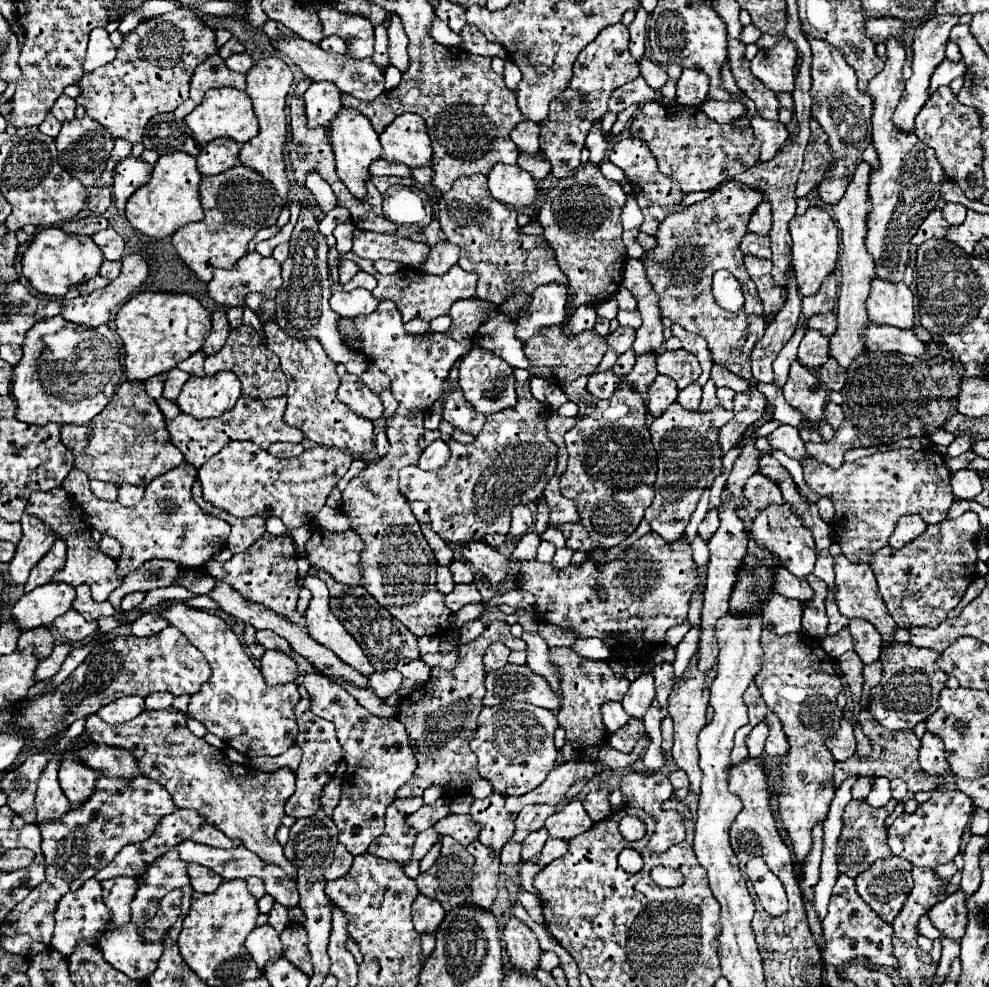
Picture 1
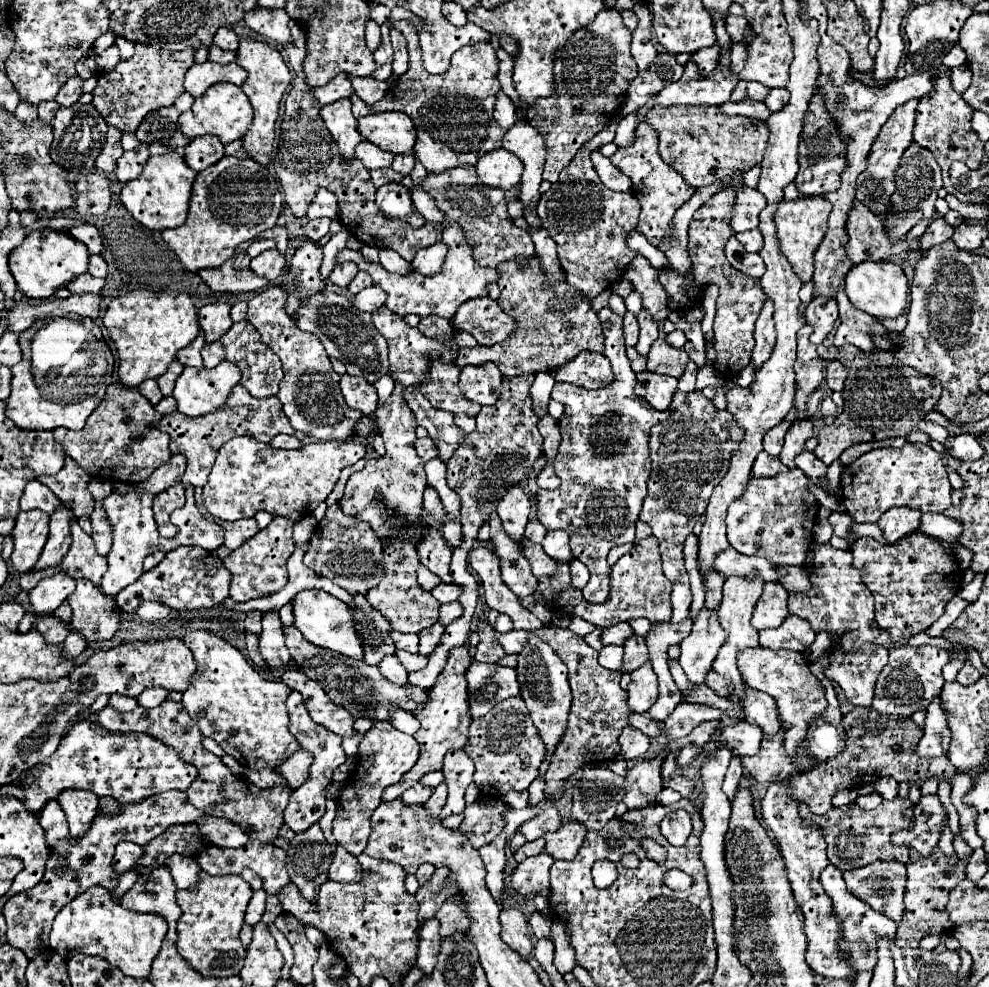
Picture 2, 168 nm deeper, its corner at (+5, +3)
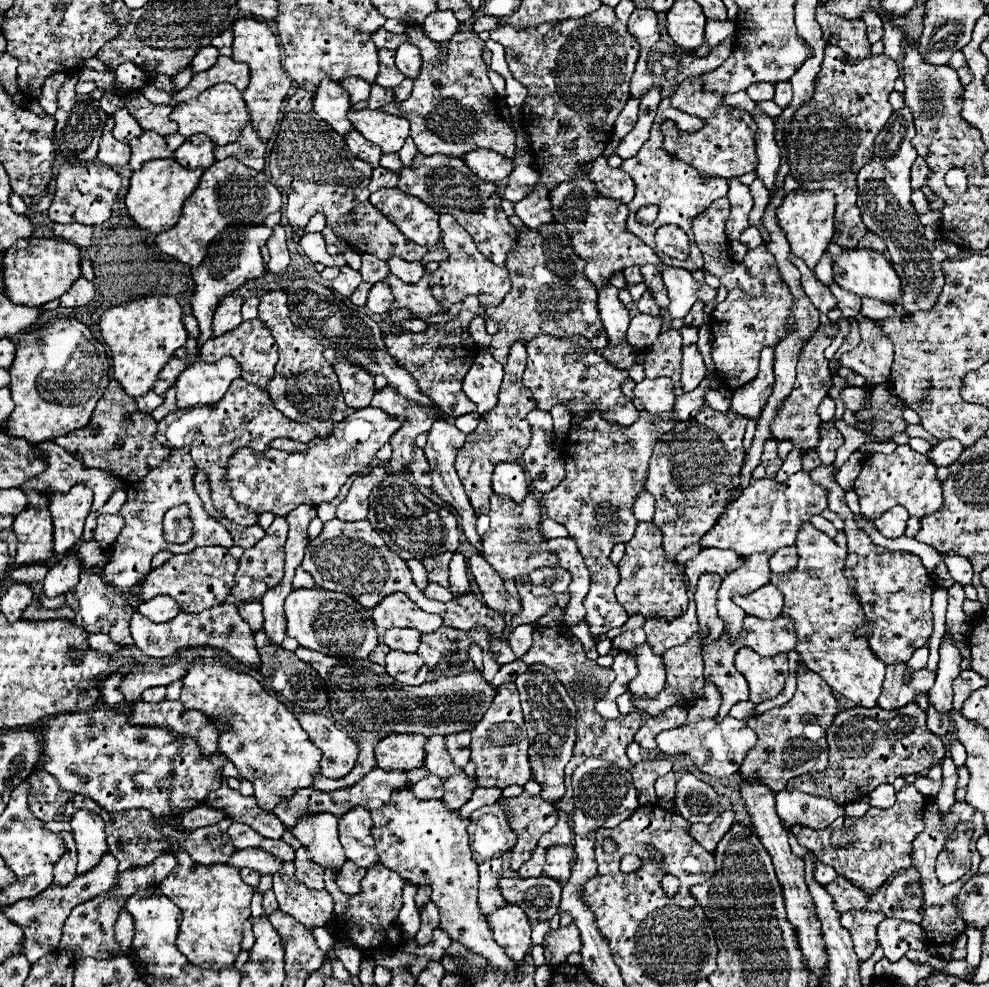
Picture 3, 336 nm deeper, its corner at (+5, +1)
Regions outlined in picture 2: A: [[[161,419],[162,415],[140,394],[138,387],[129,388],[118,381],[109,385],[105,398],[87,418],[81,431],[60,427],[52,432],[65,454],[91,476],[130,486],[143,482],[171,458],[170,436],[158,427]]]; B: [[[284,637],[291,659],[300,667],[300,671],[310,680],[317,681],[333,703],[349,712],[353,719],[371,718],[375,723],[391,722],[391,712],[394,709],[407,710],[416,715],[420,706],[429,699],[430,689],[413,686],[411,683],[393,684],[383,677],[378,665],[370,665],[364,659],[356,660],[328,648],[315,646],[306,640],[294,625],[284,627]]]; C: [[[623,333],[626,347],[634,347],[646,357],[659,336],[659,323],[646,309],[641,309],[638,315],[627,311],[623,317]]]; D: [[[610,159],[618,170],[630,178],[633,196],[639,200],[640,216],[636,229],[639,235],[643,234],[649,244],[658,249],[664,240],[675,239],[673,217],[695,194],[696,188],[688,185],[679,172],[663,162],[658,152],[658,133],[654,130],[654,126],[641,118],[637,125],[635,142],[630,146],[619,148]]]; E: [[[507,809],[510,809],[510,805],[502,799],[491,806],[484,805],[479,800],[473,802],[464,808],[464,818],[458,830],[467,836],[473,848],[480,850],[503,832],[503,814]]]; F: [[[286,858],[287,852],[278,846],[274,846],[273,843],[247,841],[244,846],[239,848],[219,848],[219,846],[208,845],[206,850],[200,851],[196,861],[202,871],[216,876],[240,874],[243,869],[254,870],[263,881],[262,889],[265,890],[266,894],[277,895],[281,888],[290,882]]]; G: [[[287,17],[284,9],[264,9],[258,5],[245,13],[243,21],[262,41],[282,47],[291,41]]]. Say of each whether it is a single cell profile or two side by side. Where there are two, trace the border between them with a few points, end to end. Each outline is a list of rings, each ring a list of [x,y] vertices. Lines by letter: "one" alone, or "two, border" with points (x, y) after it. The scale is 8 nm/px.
A: one
B: one
C: two, border (636, 315), (639, 333), (634, 347)
D: one
E: one
F: one
G: one

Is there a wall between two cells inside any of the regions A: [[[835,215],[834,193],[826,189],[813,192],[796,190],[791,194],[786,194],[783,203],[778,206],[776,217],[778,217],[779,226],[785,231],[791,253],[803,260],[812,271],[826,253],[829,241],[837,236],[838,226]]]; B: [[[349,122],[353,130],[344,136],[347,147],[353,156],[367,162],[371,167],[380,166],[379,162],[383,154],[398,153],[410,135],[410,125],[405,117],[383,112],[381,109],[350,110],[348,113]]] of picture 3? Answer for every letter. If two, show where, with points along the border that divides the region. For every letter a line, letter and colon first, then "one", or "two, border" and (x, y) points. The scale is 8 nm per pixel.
A: one
B: two, border (353, 129), (356, 129), (384, 153)

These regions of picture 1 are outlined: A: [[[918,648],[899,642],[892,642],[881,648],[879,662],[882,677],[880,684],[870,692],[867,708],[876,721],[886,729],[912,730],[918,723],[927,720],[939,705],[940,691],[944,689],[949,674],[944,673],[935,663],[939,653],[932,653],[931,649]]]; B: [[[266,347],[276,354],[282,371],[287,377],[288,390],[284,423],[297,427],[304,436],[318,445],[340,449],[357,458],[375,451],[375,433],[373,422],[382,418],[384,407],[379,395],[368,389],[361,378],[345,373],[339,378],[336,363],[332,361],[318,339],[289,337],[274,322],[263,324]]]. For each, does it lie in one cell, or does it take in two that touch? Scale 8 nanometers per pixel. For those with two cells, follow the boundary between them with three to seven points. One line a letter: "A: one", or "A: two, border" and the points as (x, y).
A: one
B: two, border (340, 378), (336, 396), (355, 412), (373, 421)

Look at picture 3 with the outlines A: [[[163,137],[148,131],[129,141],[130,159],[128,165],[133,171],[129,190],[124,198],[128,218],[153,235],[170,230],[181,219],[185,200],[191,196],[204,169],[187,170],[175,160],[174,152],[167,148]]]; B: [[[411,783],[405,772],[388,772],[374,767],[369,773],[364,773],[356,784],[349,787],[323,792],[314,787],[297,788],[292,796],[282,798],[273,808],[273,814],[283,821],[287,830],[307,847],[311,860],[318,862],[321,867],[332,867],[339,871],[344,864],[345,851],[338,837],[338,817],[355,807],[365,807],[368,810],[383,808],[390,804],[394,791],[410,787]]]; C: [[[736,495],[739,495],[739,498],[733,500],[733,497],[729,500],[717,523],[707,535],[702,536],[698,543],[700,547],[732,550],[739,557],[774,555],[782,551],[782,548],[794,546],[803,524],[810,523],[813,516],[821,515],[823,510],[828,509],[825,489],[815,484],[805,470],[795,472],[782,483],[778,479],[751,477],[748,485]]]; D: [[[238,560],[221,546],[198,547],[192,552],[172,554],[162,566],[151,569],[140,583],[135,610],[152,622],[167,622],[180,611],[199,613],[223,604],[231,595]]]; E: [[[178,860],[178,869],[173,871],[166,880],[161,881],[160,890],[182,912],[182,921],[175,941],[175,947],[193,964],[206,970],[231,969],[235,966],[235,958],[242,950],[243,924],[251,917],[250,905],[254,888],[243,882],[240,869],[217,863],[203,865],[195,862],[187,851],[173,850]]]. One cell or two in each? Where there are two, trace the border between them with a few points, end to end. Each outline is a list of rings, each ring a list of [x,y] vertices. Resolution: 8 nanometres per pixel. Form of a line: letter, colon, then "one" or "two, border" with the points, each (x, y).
A: two, border (173, 157), (153, 158), (145, 161), (133, 172)
B: two, border (337, 817), (329, 811), (307, 811), (295, 821), (290, 829)
C: one
D: two, border (137, 603), (155, 595), (163, 594), (168, 595), (178, 605), (180, 610)
E: one

